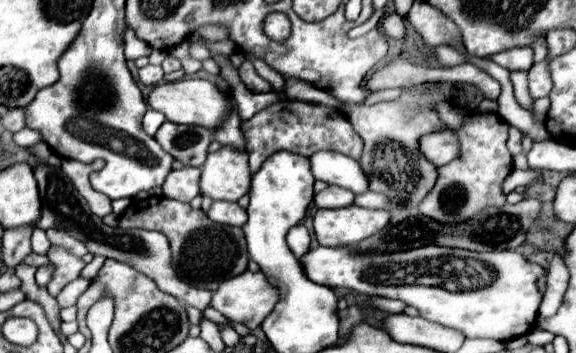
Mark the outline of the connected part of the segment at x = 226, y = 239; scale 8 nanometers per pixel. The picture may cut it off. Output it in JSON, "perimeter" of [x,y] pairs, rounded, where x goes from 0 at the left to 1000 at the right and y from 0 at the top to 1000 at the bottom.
{"perimeter":[[[259,555],[255,567],[234,567],[227,584],[207,612],[210,646],[252,646],[283,657],[297,686],[300,748],[314,771],[314,788],[325,805],[356,822],[377,822],[377,810],[391,788],[405,788],[429,765],[429,686],[418,646],[384,640],[352,606],[352,595],[335,595],[328,578],[314,578],[297,561]]]}

